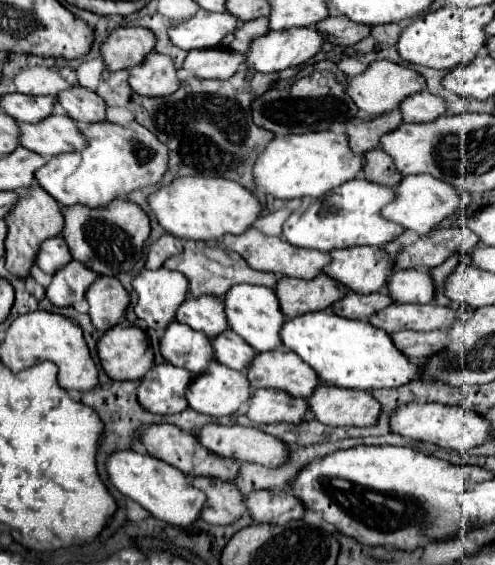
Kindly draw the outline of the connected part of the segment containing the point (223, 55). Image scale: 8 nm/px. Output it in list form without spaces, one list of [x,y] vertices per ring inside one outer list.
[[[225,48],[191,50],[183,68],[195,72],[199,78],[231,78],[239,66],[245,64],[245,54],[229,52]]]

